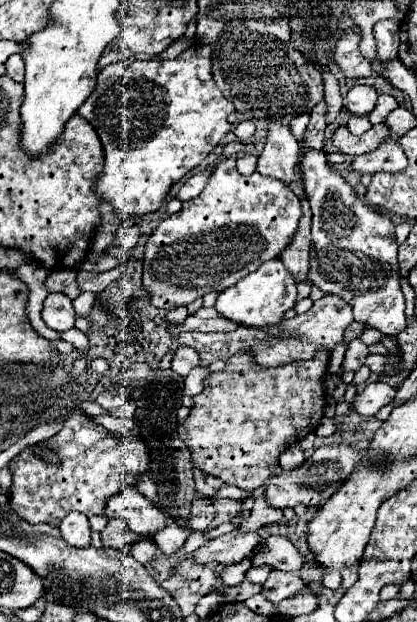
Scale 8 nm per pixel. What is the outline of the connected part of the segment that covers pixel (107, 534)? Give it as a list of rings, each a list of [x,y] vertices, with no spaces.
[[[108,520],[106,528],[100,532],[102,536],[102,546],[112,546],[118,550],[124,550],[126,554],[130,554],[130,546],[136,544],[140,538],[144,536],[136,536],[128,530],[128,526],[124,526],[124,522],[120,520]]]

